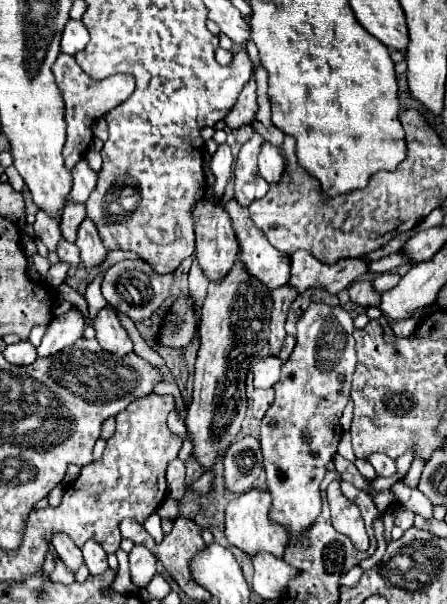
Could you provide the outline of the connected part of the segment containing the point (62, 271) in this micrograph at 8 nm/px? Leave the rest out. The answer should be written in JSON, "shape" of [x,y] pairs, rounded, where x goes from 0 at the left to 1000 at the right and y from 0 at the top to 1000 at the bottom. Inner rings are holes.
{"shape":[[[130,434],[130,437],[112,440],[107,457],[103,457],[107,470],[121,474],[121,477],[130,477],[148,464],[148,450],[152,450],[152,437],[143,437],[143,434]]]}

